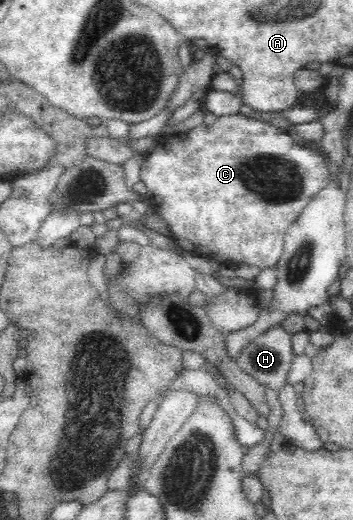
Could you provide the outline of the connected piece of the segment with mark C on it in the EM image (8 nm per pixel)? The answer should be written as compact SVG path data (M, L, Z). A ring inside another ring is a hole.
M235 114L226 116L216 116L212 124L200 124L199 126L185 132L173 133L166 137L158 138L158 144L151 151L143 156L140 179L147 188L147 198L149 205L154 212L162 215L168 224L168 231L182 249L202 256L209 256L219 263L226 265L239 265L246 263L259 267L259 269L269 269L279 261L284 248L284 235L291 224L299 217L303 208L312 201L314 195L331 179L331 161L328 163L327 153L323 153L322 146L316 142L316 146L304 146L295 142L288 132L278 130L270 123L249 118L245 115Z

